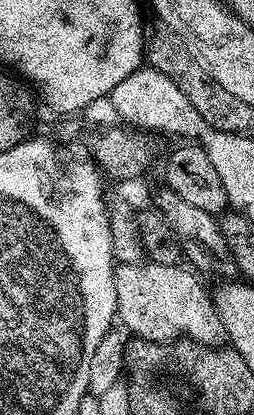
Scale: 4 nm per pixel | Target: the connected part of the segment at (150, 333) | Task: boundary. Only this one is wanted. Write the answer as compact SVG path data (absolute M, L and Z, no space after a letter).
M118 263L113 273L117 291L116 319L125 324L134 337L143 340L154 340L163 344L184 338L194 340L196 344L220 345L226 339L226 334L217 308L213 304L210 289L205 289L197 281L196 271L183 267L185 266L180 263Z

